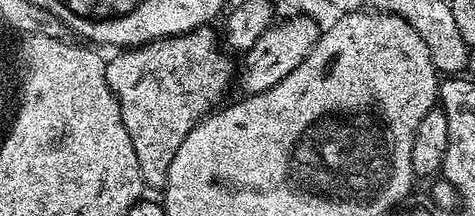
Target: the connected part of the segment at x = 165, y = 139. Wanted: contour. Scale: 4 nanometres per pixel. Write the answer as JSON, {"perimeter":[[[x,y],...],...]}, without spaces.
{"perimeter":[[[201,27],[191,33],[179,33],[177,37],[160,37],[147,45],[128,47],[117,52],[120,53],[117,57],[107,58],[106,83],[110,83],[110,91],[120,104],[122,123],[126,123],[126,131],[134,143],[134,155],[138,155],[145,186],[168,184],[168,168],[178,147],[182,147],[182,139],[225,100],[224,92],[234,85],[234,65],[232,69],[232,61],[220,50],[220,45],[217,30],[215,33],[212,27]]]}

